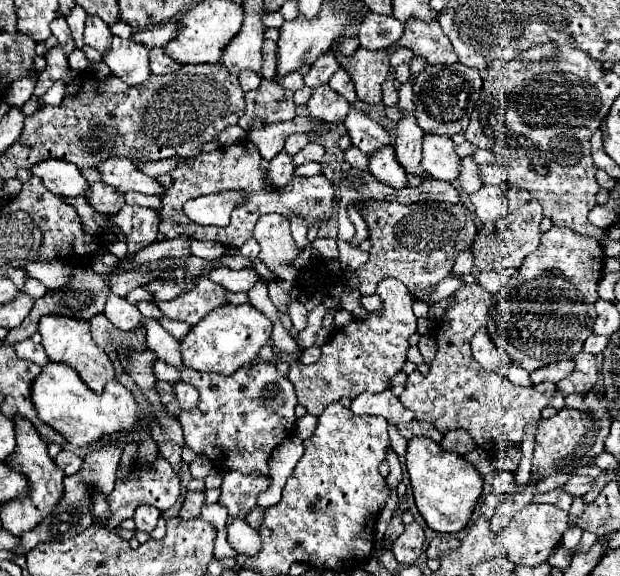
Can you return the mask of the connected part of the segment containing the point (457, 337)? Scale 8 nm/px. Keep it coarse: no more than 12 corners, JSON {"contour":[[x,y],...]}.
{"contour":[[454,292],[436,358],[400,402],[476,448],[520,446],[552,394],[484,372],[470,340],[492,294]]}

